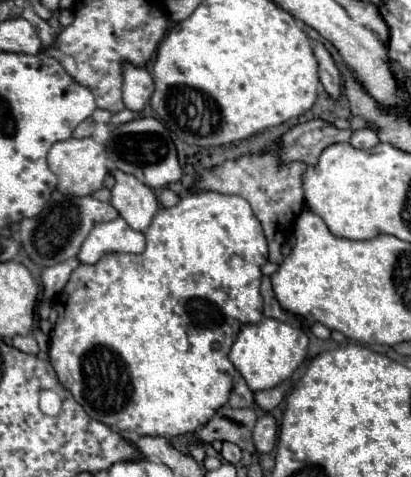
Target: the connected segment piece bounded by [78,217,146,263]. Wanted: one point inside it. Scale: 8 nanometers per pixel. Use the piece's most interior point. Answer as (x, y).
(116, 235)

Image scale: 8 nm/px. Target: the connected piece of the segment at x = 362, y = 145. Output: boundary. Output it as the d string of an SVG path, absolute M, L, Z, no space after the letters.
M358 129L354 131L354 137L350 139L350 143L356 147L356 149L362 149L362 151L370 151L372 147L376 147L380 143L378 135L370 129Z

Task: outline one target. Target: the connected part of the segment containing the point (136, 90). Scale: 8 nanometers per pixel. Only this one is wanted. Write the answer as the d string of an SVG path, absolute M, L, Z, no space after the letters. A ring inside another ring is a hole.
M126 65L124 69L124 87L122 87L122 99L126 109L134 113L142 113L148 105L150 97L154 93L154 81L152 75L144 67Z

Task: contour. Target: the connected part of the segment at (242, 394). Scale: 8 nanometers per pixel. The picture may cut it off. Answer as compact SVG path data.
M240 377L234 385L234 391L230 395L230 401L228 401L230 407L238 409L238 407L250 407L254 405L254 391L246 385L246 381Z

